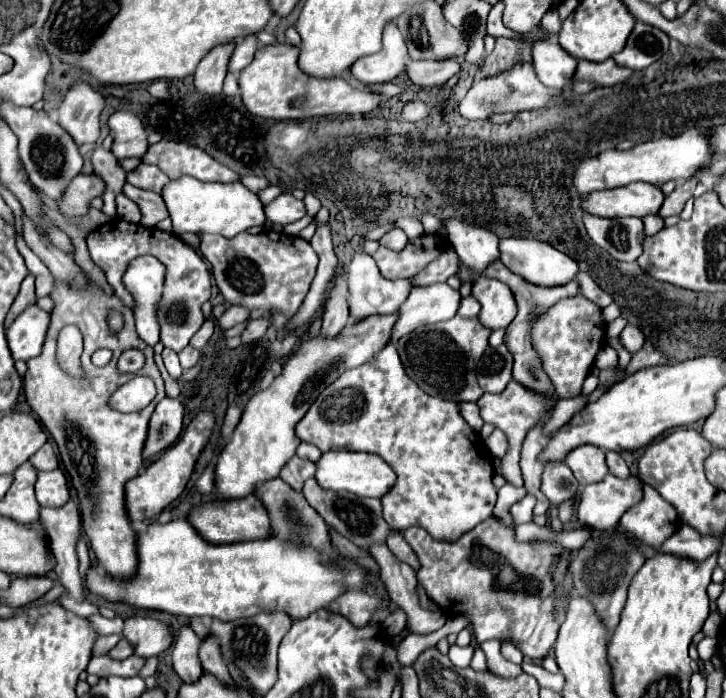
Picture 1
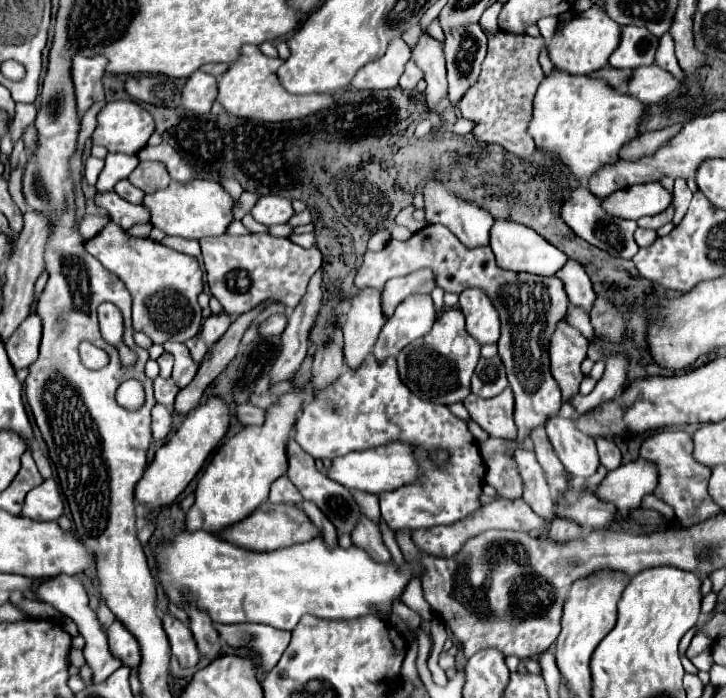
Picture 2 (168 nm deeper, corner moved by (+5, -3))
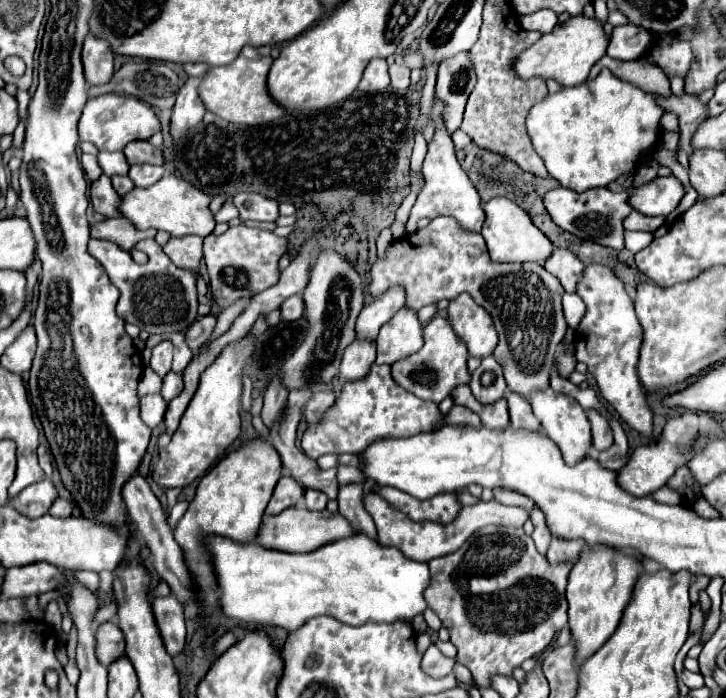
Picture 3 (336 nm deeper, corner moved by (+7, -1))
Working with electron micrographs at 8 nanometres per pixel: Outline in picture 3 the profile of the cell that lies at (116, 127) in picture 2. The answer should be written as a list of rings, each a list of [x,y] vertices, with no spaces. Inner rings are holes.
[[[104,93],[100,97],[88,99],[78,125],[80,141],[90,141],[100,151],[122,151],[126,143],[136,139],[150,139],[158,131],[160,131],[160,119],[156,117],[150,105],[144,105],[144,101],[136,97],[116,95],[116,93]]]

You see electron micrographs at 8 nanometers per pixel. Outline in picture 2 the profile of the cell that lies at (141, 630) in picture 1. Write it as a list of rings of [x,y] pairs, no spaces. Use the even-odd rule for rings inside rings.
[[[114,621],[110,625],[108,641],[110,641],[112,653],[116,657],[120,657],[124,665],[128,665],[128,667],[138,667],[140,665],[140,661],[142,661],[140,645],[138,645],[136,637],[120,621]]]

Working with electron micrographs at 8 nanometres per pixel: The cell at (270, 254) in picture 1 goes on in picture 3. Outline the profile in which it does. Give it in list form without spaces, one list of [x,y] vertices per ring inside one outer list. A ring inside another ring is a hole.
[[[230,227],[224,235],[208,235],[204,239],[204,261],[210,275],[212,297],[220,307],[232,305],[236,299],[260,293],[278,283],[280,271],[278,261],[286,253],[288,241],[284,237],[276,237],[270,231],[262,231],[256,227]]]

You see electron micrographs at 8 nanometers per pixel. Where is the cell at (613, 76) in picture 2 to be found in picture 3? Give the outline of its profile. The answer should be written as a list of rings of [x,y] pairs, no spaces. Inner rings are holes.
[[[604,55],[590,71],[590,79],[594,79],[602,69],[610,69],[616,77],[632,81],[636,85],[640,85],[644,91],[654,93],[654,95],[662,95],[662,97],[670,97],[670,81],[664,77],[664,73],[654,67],[654,65],[646,65],[642,63],[642,59],[638,61],[618,61],[612,59],[608,55]]]

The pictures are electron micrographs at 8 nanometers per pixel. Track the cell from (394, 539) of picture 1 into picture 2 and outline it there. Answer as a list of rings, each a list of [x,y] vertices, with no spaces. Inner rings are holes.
[[[352,491],[356,503],[360,505],[362,513],[366,517],[370,517],[370,521],[374,521],[376,525],[380,525],[380,509],[378,509],[378,497],[370,495],[370,493],[362,493],[362,491]]]

